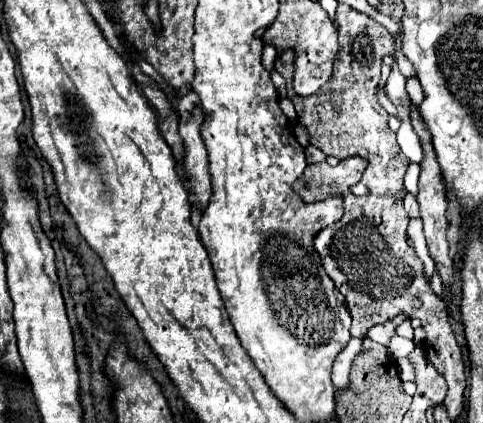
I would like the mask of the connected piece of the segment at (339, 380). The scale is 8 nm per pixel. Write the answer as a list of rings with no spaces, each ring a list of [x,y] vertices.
[[[352,338],[348,342],[348,346],[340,352],[332,367],[332,384],[334,384],[334,390],[336,392],[342,392],[342,390],[348,390],[350,388],[350,374],[352,360],[356,356],[356,352],[360,352],[360,346],[362,346],[362,340],[360,338]]]

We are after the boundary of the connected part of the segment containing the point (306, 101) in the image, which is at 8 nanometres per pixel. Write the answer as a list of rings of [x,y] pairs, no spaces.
[[[338,4],[336,10],[338,22],[338,42],[340,50],[334,60],[334,72],[328,84],[320,88],[320,92],[312,96],[298,96],[292,88],[292,76],[296,68],[294,50],[284,50],[276,58],[276,70],[286,80],[288,98],[294,102],[298,112],[298,122],[304,124],[310,132],[310,144],[320,148],[324,154],[334,154],[338,158],[346,158],[350,154],[358,154],[368,160],[368,168],[362,176],[360,190],[364,194],[376,196],[402,196],[404,192],[404,174],[408,170],[410,160],[402,154],[396,132],[388,126],[388,112],[378,104],[376,86],[380,82],[382,58],[392,52],[394,36],[370,16],[350,8],[348,4]]]

